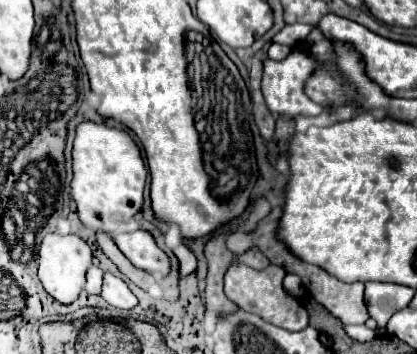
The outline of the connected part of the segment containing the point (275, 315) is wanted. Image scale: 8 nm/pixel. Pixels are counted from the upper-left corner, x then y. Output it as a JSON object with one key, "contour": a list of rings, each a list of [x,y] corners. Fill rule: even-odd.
{"contour":[[[233,262],[225,274],[225,294],[235,304],[239,304],[243,310],[259,314],[269,324],[275,324],[285,330],[303,330],[309,324],[307,310],[301,302],[289,298],[283,292],[283,278],[285,278],[285,270],[281,266],[271,264],[265,270],[255,270],[245,264]]]}

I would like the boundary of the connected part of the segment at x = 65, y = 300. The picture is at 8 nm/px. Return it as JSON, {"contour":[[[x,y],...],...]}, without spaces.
{"contour":[[[47,234],[37,250],[39,256],[39,278],[43,288],[61,304],[71,304],[81,288],[85,286],[85,272],[91,266],[91,248],[85,240],[75,234],[61,236],[61,234]]]}

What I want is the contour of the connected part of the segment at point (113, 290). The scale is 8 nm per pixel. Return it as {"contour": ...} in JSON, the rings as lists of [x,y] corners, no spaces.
{"contour":[[[105,272],[103,276],[101,296],[109,306],[119,308],[119,310],[131,310],[133,306],[137,306],[135,294],[127,288],[127,284],[121,278],[113,276],[111,272]]]}

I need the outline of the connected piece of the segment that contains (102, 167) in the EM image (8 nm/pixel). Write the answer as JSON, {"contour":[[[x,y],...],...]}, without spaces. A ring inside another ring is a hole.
{"contour":[[[83,122],[75,128],[75,142],[71,150],[73,180],[71,196],[77,204],[79,220],[91,230],[115,232],[121,222],[131,218],[143,206],[143,188],[147,168],[139,146],[129,136],[127,128],[117,122]]]}

